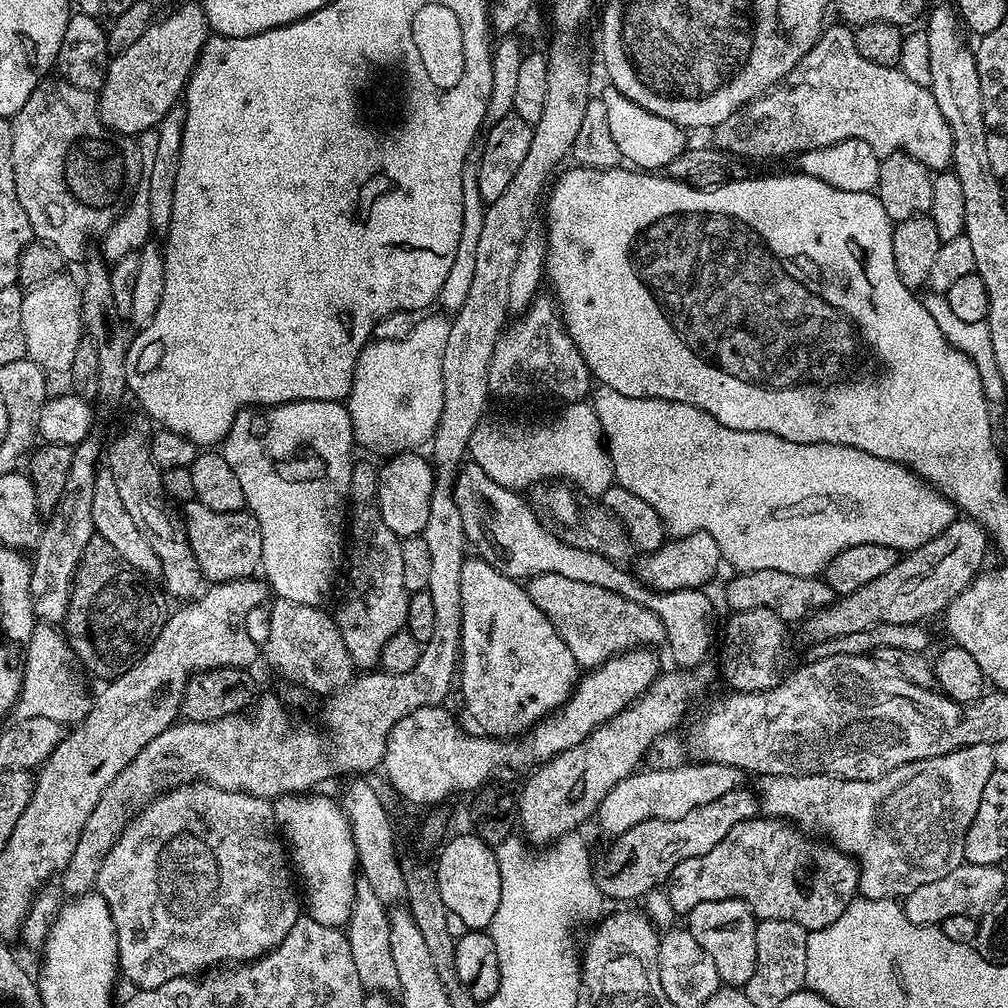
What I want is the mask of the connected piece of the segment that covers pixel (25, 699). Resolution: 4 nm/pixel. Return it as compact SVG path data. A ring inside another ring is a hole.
M38 622L31 630L30 642L25 648L23 686L16 704L6 718L6 727L14 728L26 722L28 718L49 718L65 726L83 723L92 709L93 695L86 682L87 675L68 644L67 637L53 624Z

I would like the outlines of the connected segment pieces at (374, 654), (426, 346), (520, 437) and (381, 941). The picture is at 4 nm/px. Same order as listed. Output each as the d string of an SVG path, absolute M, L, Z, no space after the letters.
M360 459L355 461L351 470L351 494L349 496L349 515L348 515L348 553L346 556L346 572L348 568L348 585L344 588L344 597L340 600L340 605L337 606L336 612L334 611L334 619L338 630L342 634L342 640L346 642L346 650L350 650L352 663L357 669L372 670L379 665L380 655L386 646L386 642L390 642L390 638L394 638L399 632L405 631L406 628L406 614L408 613L408 598L409 593L406 590L406 581L402 574L402 544L401 537L398 537L388 526L386 526L385 519L381 516L380 506L377 498L377 482L380 480L379 467L373 465L368 460Z
M441 315L417 319L414 330L401 340L373 339L364 345L346 401L359 447L361 444L368 452L391 458L431 441L442 414L442 354L446 354L446 338L450 338L449 317Z
M584 400L561 408L564 409L553 418L552 424L480 420L478 426L474 426L474 434L470 434L471 463L482 466L498 486L513 490L531 490L545 482L567 482L583 495L592 496L590 498L603 497L615 483L615 472L597 412Z
M357 879L356 897L352 903L352 914L346 925L346 935L350 942L350 954L354 957L354 967L358 969L358 978L364 989L372 994L391 994L390 992L396 994L400 991L398 966L394 966L394 953L390 950L389 915L389 909L382 902L382 898L378 898L378 894L374 894L374 886L370 886L370 882L366 879Z

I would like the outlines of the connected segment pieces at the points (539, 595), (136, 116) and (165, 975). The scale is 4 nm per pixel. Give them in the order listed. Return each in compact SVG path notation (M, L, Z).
M562 574L533 576L526 587L534 606L550 618L581 669L595 670L629 648L665 643L658 614L638 602L630 602L630 598L622 598L622 594L614 594L614 590L602 590L602 586L590 582L573 582L562 578Z
M192 2L182 5L177 12L170 13L168 20L157 19L153 22L146 34L142 34L142 38L138 38L138 42L130 46L130 50L115 53L108 61L108 73L98 93L100 117L109 133L136 138L142 132L155 129L156 125L162 122L162 118L166 118L168 111L183 97L184 89L188 86L188 77L196 69L196 59L199 58L209 35L210 29L204 7L198 2Z
M189 782L169 787L163 794L157 796L135 820L128 823L123 834L106 854L94 885L98 895L110 906L110 914L114 918L120 951L120 972L123 979L132 982L138 990L157 988L162 986L162 982L170 982L174 978L195 977L197 974L207 973L212 970L207 968L212 968L215 964L228 964L231 960L240 960L236 962L258 960L274 951L290 934L290 930L294 930L297 920L302 916L302 900L298 895L297 885L296 888L292 885L294 876L290 871L290 860L286 855L286 845L276 827L272 806L273 801L251 796L249 792L231 792L213 784Z

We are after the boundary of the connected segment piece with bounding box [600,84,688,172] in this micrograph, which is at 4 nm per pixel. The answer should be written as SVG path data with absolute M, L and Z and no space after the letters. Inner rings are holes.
M605 85L604 88L600 93L600 99L606 108L609 129L623 161L641 171L658 172L668 167L688 148L688 142L686 142L688 134L685 129L666 118L660 118L648 110L643 110L642 106L626 98L612 85Z

